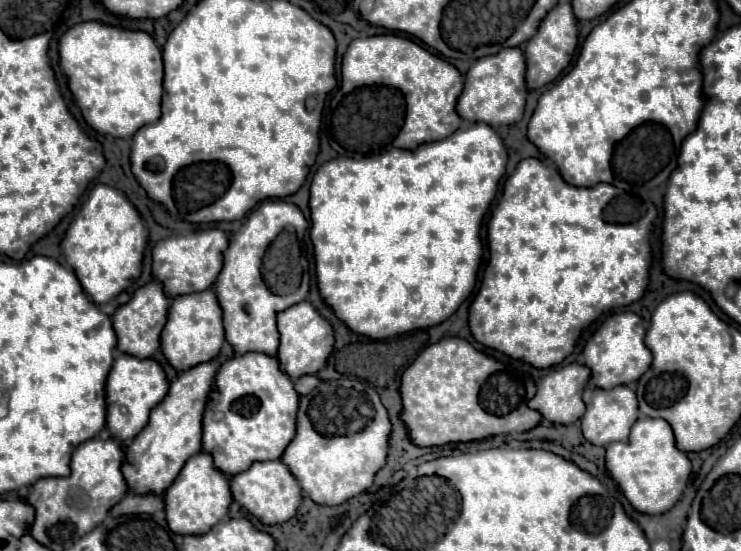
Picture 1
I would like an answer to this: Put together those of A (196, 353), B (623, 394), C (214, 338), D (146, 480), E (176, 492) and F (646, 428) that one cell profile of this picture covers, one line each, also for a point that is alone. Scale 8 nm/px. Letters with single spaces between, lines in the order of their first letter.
A C
B
D
E
F

